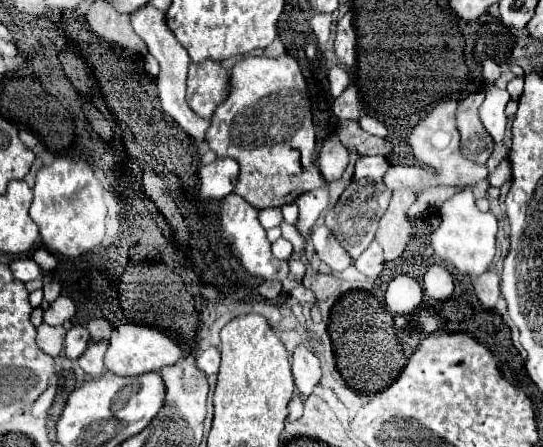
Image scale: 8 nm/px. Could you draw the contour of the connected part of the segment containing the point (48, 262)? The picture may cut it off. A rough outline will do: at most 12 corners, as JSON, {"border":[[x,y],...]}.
{"border":[[43,247],[32,258],[43,274],[51,272],[57,265],[56,257]]}

